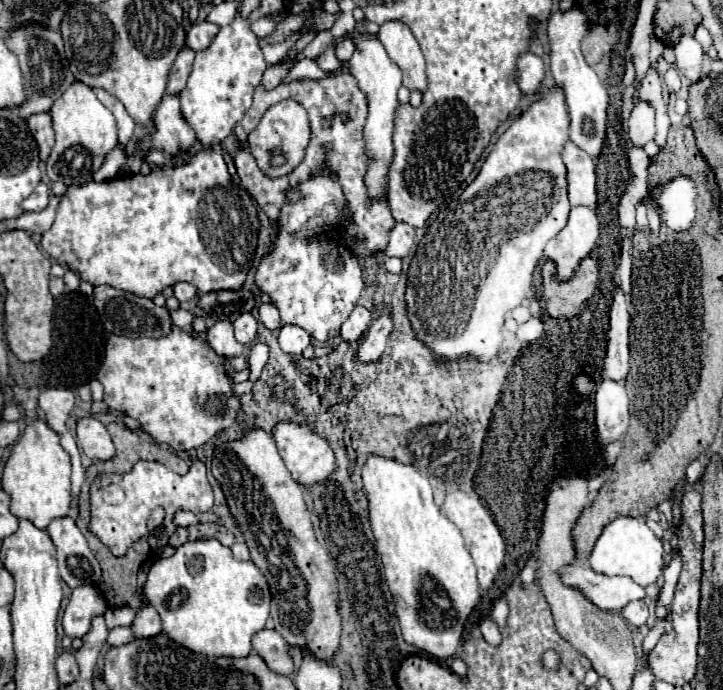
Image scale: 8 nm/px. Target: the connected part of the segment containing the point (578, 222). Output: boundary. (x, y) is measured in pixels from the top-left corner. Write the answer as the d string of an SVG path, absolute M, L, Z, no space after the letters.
M586 206L572 208L568 224L544 248L544 258L552 260L558 268L558 280L568 280L574 274L580 260L594 248L598 234L596 212Z

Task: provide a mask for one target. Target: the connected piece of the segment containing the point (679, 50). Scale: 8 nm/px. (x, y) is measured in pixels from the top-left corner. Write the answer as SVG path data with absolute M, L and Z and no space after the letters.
M684 34L678 44L674 44L676 52L676 66L682 70L688 82L698 82L702 76L702 46L694 36Z

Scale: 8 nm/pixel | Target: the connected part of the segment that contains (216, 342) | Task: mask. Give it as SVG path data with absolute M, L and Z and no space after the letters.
M220 320L212 328L208 328L206 340L224 358L240 356L244 352L244 346L234 338L234 328L232 328L232 322L228 320Z

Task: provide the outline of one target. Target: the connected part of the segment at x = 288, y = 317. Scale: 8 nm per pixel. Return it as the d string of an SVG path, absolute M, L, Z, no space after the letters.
M318 176L298 188L304 198L282 208L274 250L262 258L256 284L278 306L284 324L296 324L318 342L328 342L340 334L344 320L358 304L364 288L362 264L338 240L318 238L318 230L336 230L344 216L344 194L338 182L330 176Z

